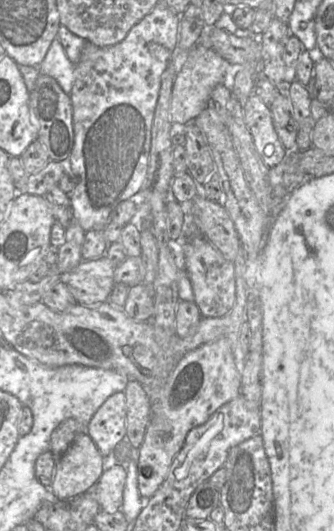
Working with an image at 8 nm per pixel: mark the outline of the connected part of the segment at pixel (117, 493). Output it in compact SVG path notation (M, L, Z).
M116 464L103 471L94 486L94 494L101 510L107 513L121 511L126 476L127 472L124 464Z

